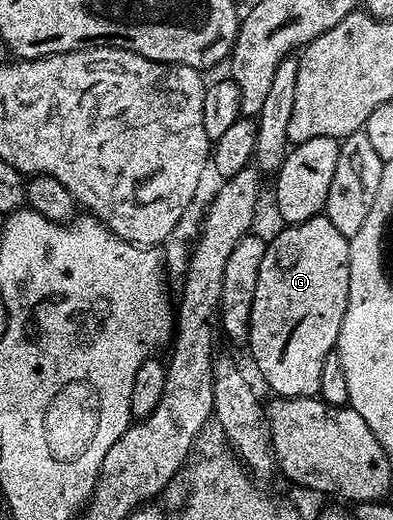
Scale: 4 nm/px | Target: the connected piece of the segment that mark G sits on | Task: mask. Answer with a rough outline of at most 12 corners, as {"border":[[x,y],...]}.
{"border":[[325,215],[266,243],[247,351],[278,397],[317,396],[349,297]]}

